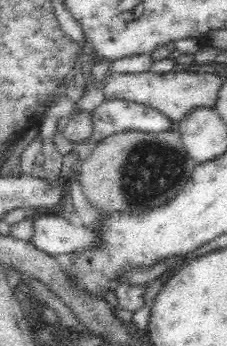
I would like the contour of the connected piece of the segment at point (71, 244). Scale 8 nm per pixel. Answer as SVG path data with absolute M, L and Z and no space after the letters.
M42 211L32 219L30 242L36 249L51 256L92 247L98 243L96 237L98 234L91 227L81 225L75 220L69 221L57 213Z

